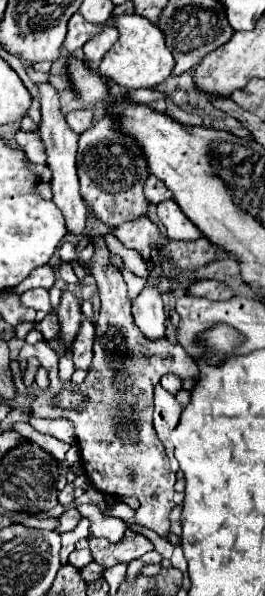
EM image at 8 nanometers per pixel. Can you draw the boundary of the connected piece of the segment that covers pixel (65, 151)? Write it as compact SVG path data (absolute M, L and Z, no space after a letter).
M40 84L40 106L42 106L42 122L40 122L40 138L44 142L44 152L48 156L46 166L52 170L52 192L54 192L54 204L62 210L66 218L66 228L72 234L80 234L86 226L86 206L80 196L80 184L76 174L76 150L78 150L78 136L70 130L66 124L62 112L60 112L60 98L58 92L50 84Z

